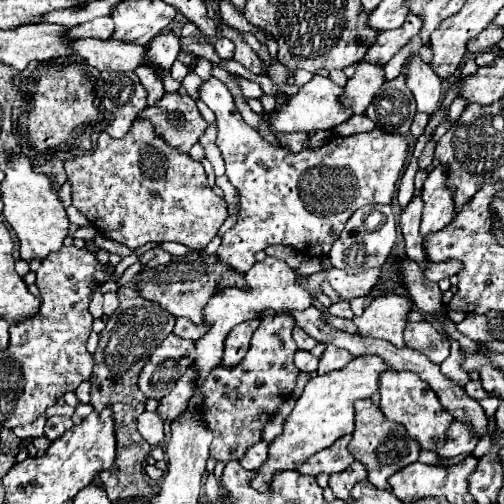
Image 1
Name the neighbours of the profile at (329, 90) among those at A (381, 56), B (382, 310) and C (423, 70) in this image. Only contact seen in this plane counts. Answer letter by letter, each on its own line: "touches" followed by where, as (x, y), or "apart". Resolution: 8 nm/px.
A: apart
B: apart
C: apart

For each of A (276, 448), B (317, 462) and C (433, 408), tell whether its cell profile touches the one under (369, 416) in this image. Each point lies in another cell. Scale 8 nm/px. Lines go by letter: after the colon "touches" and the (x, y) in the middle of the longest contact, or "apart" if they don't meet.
A: touches (354, 412)
B: touches (349, 450)
C: touches (401, 425)

